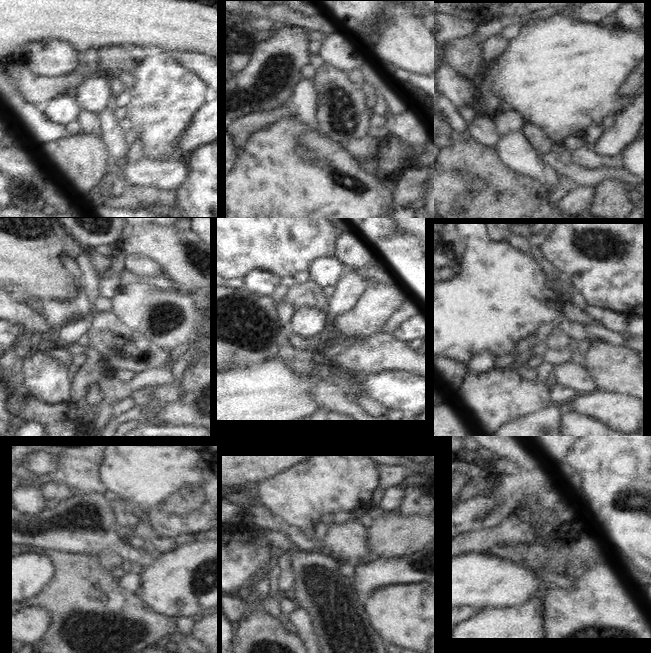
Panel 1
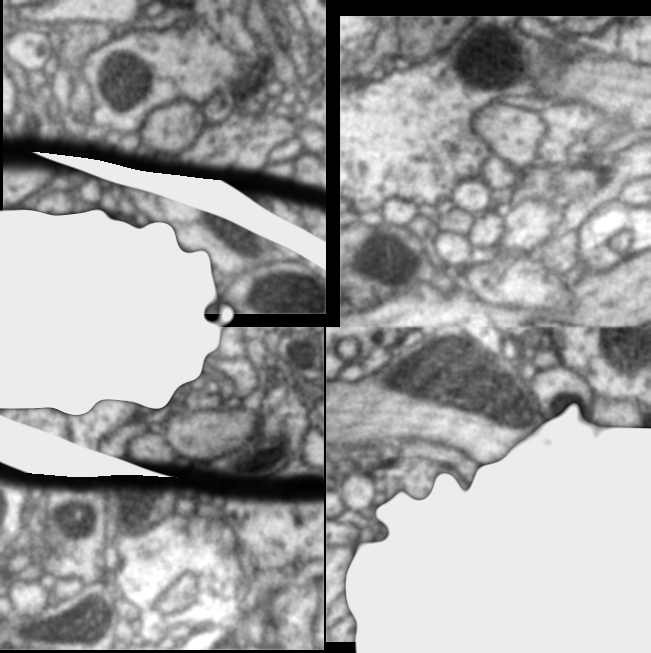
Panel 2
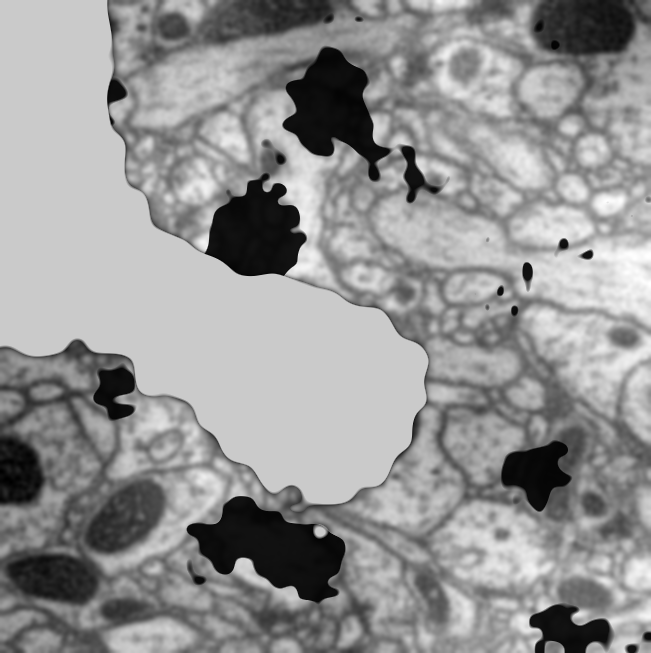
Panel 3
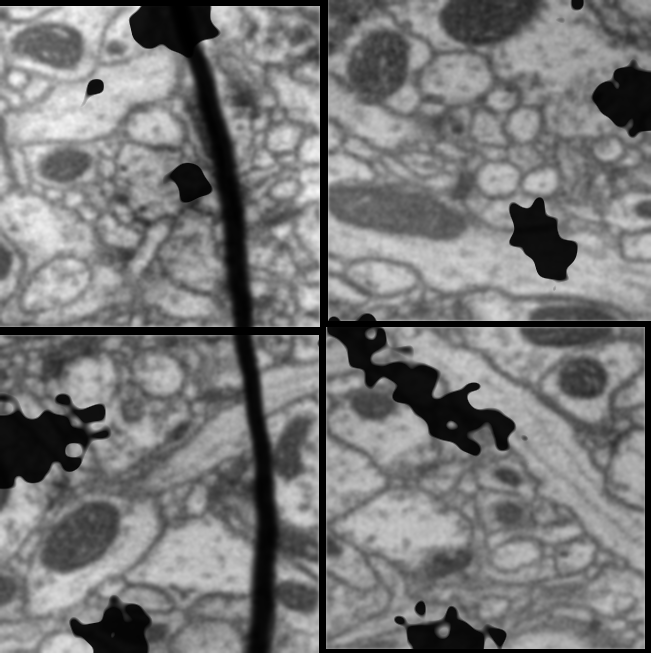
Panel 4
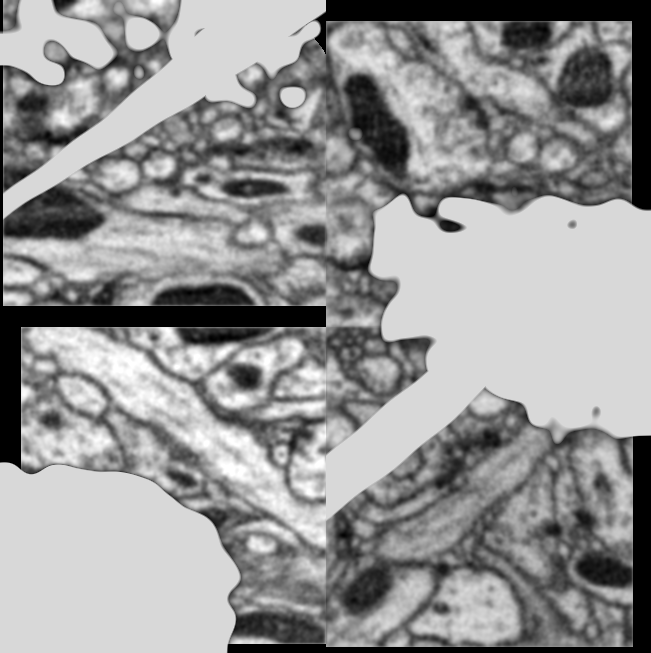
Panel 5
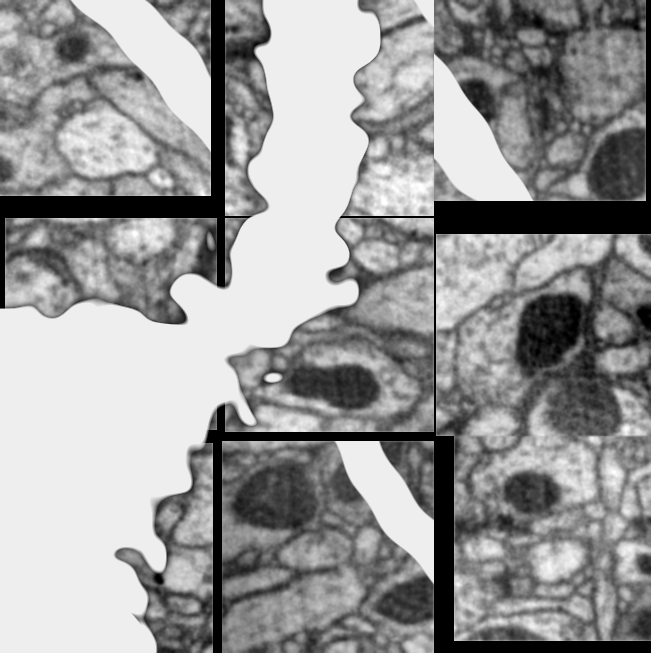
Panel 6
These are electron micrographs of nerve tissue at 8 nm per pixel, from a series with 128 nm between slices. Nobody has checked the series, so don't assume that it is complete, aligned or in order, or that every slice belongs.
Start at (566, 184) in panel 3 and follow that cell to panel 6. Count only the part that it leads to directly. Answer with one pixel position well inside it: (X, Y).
(379, 256)

